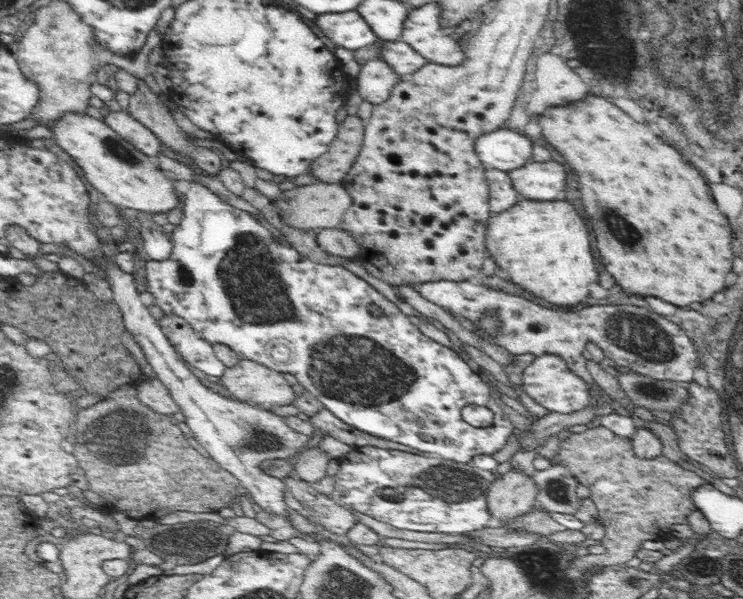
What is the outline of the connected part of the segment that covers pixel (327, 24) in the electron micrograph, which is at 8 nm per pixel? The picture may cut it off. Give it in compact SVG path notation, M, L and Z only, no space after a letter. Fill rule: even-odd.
M356 10L342 12L342 14L322 14L322 16L318 16L316 26L334 44L350 48L353 51L370 46L378 39L372 32L372 28L366 26L366 20Z

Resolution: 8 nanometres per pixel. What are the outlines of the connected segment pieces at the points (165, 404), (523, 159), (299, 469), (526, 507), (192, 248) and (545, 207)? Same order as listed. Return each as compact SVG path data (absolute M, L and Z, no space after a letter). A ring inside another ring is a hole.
M152 379L150 382L137 382L136 394L138 399L153 411L160 415L173 415L180 412L180 407L172 399L168 387L160 382L160 379Z
M500 127L479 136L474 144L484 169L509 172L532 161L533 143L529 136Z
M315 440L312 446L292 460L295 469L294 476L306 482L319 481L327 476L326 469L330 459L330 455L326 451L322 451Z
M512 469L504 475L498 475L492 483L487 483L485 488L485 499L488 512L499 520L499 525L511 521L520 515L526 515L538 504L538 487L532 476L526 476L524 472Z
M196 180L190 182L190 188L184 195L185 204L183 208L182 221L174 228L170 237L172 239L173 250L170 258L167 260L154 260L146 262L147 288L155 297L155 302L165 314L173 314L188 322L188 325L194 329L198 338L205 340L208 344L225 344L229 346L236 355L246 360L253 360L271 368L272 370L284 373L289 372L290 376L296 376L297 382L300 383L308 392L314 396L327 408L336 415L340 420L350 426L372 434L380 436L386 440L396 440L400 444L406 444L410 448L422 450L422 452L432 452L436 456L452 460L454 462L470 462L478 454L492 455L498 452L508 442L508 438L516 432L508 415L502 411L502 408L496 403L496 400L490 395L490 387L480 378L477 371L474 371L466 361L462 359L450 347L446 347L430 338L424 336L418 329L410 323L409 316L401 313L400 309L391 301L388 301L380 292L376 291L364 279L354 275L348 269L340 266L317 264L313 261L302 257L294 248L286 248L277 241L276 237L270 233L264 226L260 226L255 218L231 207L230 204L223 201L206 186L199 184ZM370 304L376 304L382 311L379 318L371 316L368 311ZM466 405L478 405L489 408L494 414L494 420L491 425L485 429L479 429L468 424L461 415L461 410Z
M522 199L508 211L492 214L486 230L486 247L497 266L510 274L512 284L520 286L552 304L574 306L588 298L589 286L598 282L598 270L592 254L590 232L570 202Z

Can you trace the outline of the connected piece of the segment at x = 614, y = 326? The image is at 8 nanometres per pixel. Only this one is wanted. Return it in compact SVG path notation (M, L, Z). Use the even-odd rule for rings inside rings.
M430 281L418 284L416 290L419 290L422 297L441 306L448 313L464 317L474 324L482 322L485 314L492 311L499 318L501 328L499 334L489 340L513 355L555 354L588 383L590 396L599 392L586 369L587 360L582 356L587 342L597 344L605 356L616 364L658 380L690 383L694 381L694 370L699 365L702 366L696 356L696 348L688 338L688 332L684 334L682 328L647 308L588 306L577 312L564 311L563 308L552 310L506 291L495 290L486 285L474 285L469 281Z

